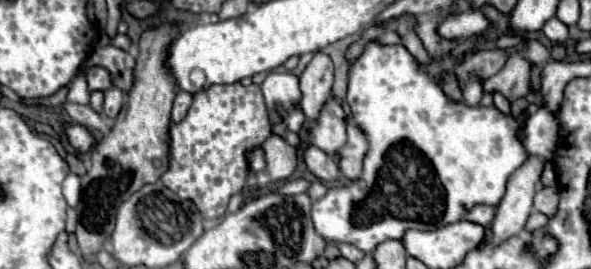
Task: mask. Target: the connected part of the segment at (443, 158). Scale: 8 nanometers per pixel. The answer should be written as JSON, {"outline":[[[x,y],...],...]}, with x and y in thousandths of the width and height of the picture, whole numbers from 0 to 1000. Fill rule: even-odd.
{"outline":[[[621,160],[591,264],[587,383],[601,465],[624,524],[614,636],[607,665],[580,695],[560,695],[553,725],[533,747],[526,807],[543,881],[594,903],[611,933],[631,933],[655,888],[682,896],[689,851],[733,859],[780,822],[804,762],[841,762],[854,725],[868,636],[895,591],[895,569],[875,509],[882,465],[868,428],[848,420],[838,390],[797,398],[787,375],[760,368],[746,316],[709,257],[709,234],[685,167]]]}

